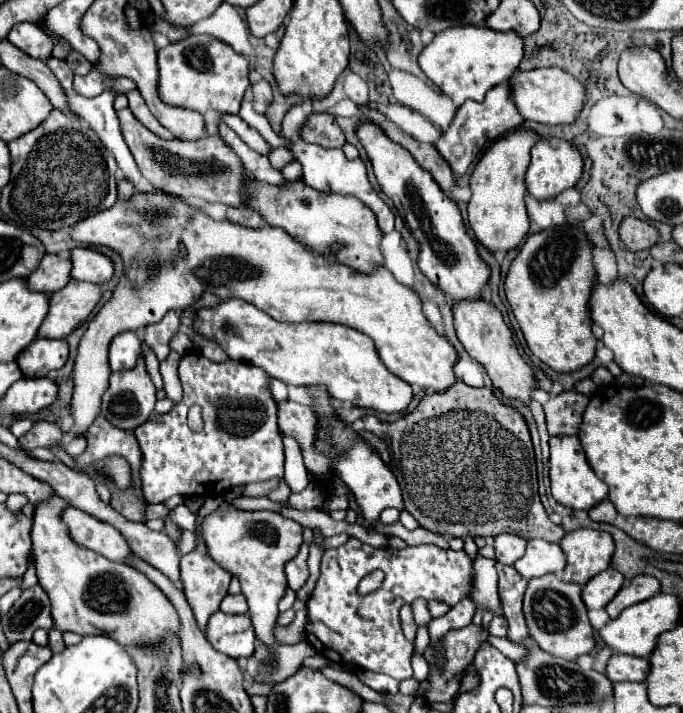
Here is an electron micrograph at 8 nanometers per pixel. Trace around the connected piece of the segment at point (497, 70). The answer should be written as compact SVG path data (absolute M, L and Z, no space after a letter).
M485 25L451 27L435 35L435 39L423 49L419 65L423 73L457 105L461 107L467 99L483 101L485 93L509 81L523 59L523 37L515 31L499 33Z

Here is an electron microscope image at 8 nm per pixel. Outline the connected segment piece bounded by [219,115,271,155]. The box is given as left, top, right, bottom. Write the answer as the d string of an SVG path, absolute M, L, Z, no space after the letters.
M219 115L221 117L221 121L225 121L247 145L251 145L255 151L259 151L259 153L269 153L271 149L269 149L269 143L253 129L253 127L249 127L239 115Z

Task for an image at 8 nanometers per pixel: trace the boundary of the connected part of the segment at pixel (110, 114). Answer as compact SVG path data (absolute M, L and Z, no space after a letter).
M51 55L51 57L45 59L45 65L51 69L51 73L53 73L53 75L57 77L57 81L61 83L61 89L65 91L65 97L67 97L67 107L69 107L69 111L75 113L81 121L85 121L85 123L99 135L99 139L113 151L115 161L117 161L119 169L123 171L123 177L125 177L129 183L137 185L137 183L141 181L141 173L139 173L139 169L137 169L137 165L135 165L135 161L133 161L133 155L129 153L129 147L125 145L125 141L123 141L123 137L121 137L117 113L115 113L115 109L113 109L113 99L115 99L117 93L101 93L99 97L93 97L93 99L81 97L81 95L73 89L73 83L69 81L69 67L65 65L63 59L57 59L57 57Z

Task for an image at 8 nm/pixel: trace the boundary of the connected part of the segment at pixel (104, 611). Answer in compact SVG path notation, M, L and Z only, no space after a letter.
M57 495L49 501L39 501L33 513L33 527L31 527L31 543L33 543L33 561L37 569L39 585L45 589L51 601L51 617L53 625L59 631L73 631L79 635L107 635L115 637L121 645L153 645L159 641L169 629L179 631L177 611L169 603L169 599L161 593L157 585L153 585L143 573L133 569L127 563L113 563L103 555L79 547L71 535L69 527L63 523L63 511L69 503Z

